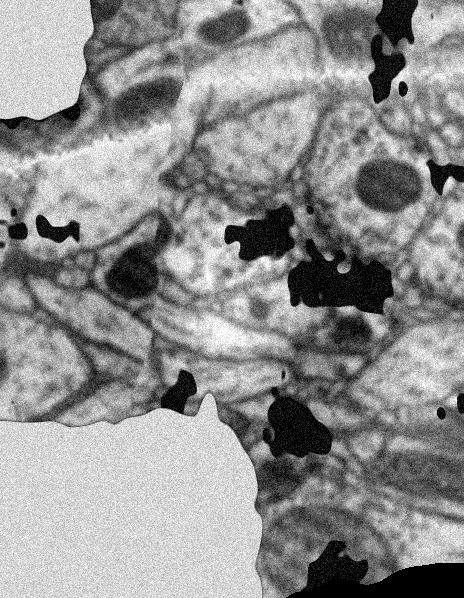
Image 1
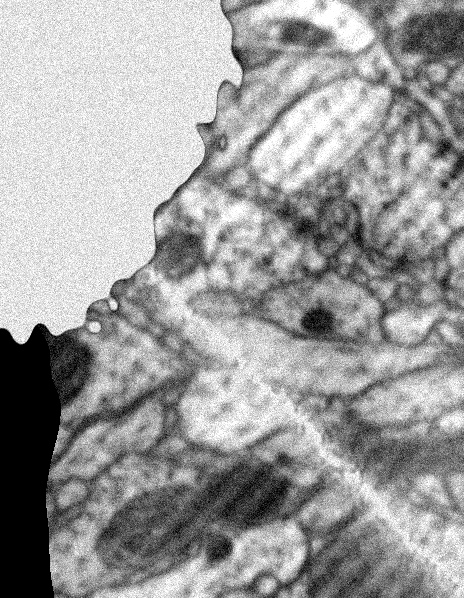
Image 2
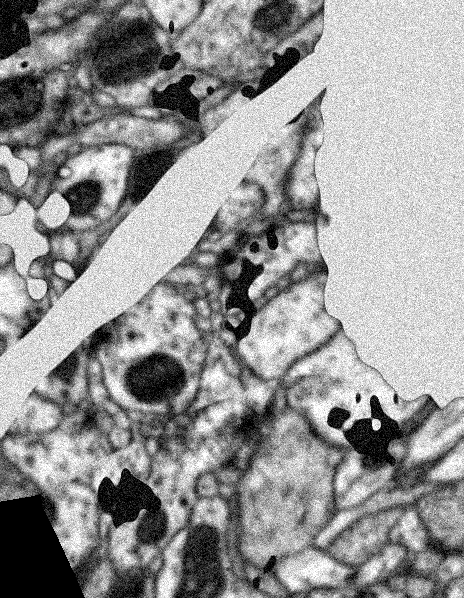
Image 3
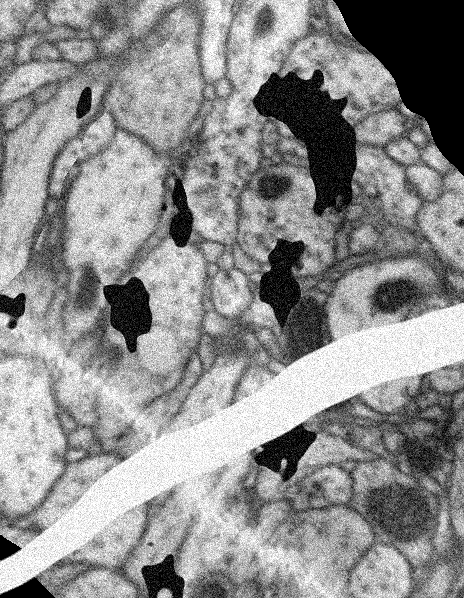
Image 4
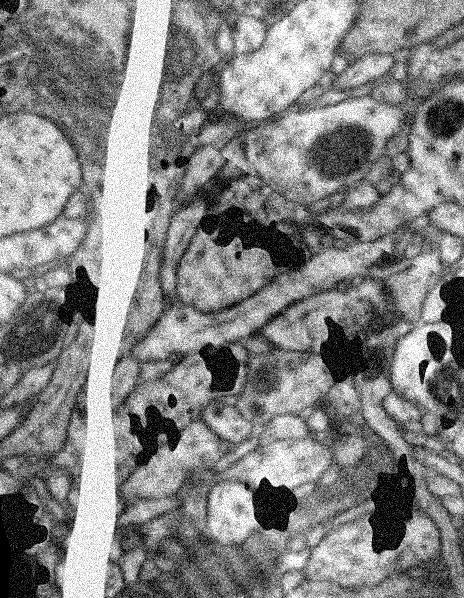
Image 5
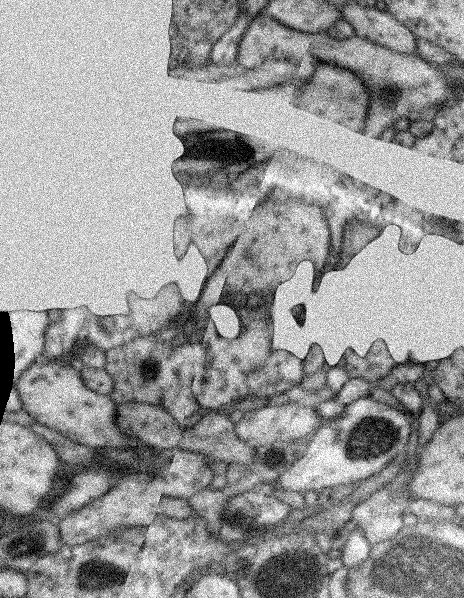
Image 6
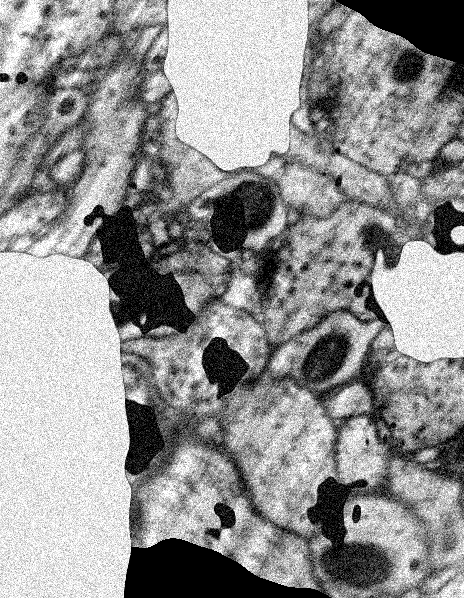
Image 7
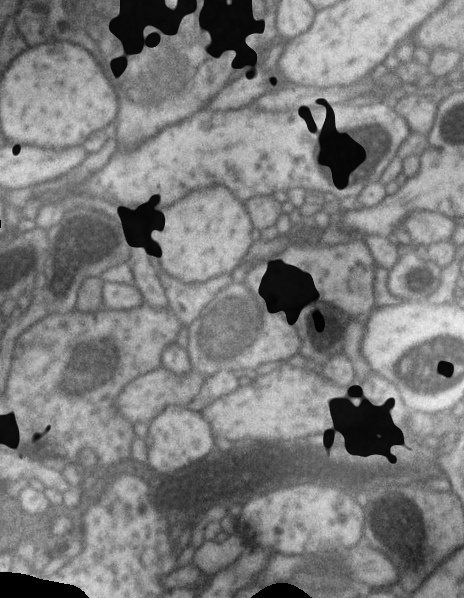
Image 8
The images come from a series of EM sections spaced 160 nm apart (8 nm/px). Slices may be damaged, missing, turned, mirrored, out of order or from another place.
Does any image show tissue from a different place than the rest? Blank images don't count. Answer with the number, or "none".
7

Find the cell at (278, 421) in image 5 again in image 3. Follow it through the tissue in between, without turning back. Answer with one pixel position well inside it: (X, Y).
(129, 58)

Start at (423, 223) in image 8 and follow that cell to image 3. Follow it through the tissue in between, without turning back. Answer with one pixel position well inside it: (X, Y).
(31, 413)

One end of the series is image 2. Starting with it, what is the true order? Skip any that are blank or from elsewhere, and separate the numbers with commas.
2, 1, 6, 3, 4, 5, 8

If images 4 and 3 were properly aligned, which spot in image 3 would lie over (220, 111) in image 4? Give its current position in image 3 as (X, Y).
(220, 459)

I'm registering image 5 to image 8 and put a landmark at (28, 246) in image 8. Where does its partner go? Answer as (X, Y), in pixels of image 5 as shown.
(28, 317)

